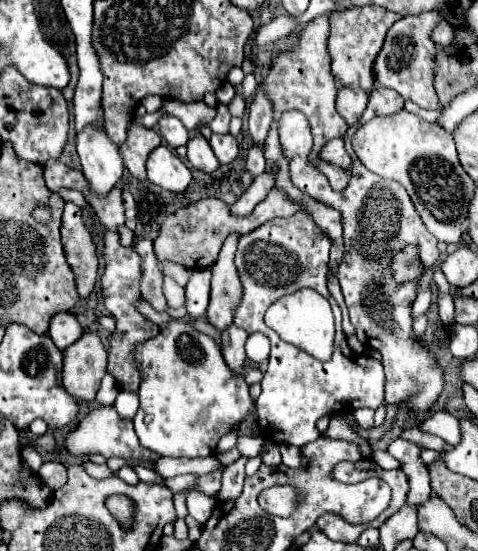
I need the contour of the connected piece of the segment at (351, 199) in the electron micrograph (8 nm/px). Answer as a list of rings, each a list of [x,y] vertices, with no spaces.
[[[379,87],[369,91],[369,103],[365,113],[355,125],[348,128],[343,137],[345,149],[353,161],[351,179],[345,191],[333,191],[327,178],[315,168],[313,163],[309,163],[313,138],[303,113],[299,111],[283,113],[279,119],[279,137],[281,137],[285,157],[289,159],[293,183],[301,191],[309,193],[313,199],[341,211],[345,255],[337,269],[337,277],[345,297],[345,305],[349,309],[349,319],[355,327],[359,341],[367,349],[375,349],[381,353],[381,363],[385,367],[385,404],[394,405],[403,399],[409,403],[411,411],[419,415],[419,413],[429,413],[439,393],[443,391],[443,371],[439,369],[437,359],[429,351],[429,347],[423,345],[419,339],[413,339],[411,305],[415,301],[419,281],[397,283],[389,267],[391,267],[393,255],[405,249],[407,245],[415,245],[419,249],[419,261],[421,261],[423,273],[427,273],[433,267],[433,263],[439,259],[441,253],[437,249],[437,239],[429,235],[405,187],[401,187],[397,181],[381,179],[369,169],[365,169],[359,163],[351,144],[352,135],[363,123],[373,119],[377,113],[391,115],[401,111],[404,102],[401,95],[397,95],[397,91],[393,89]]]

